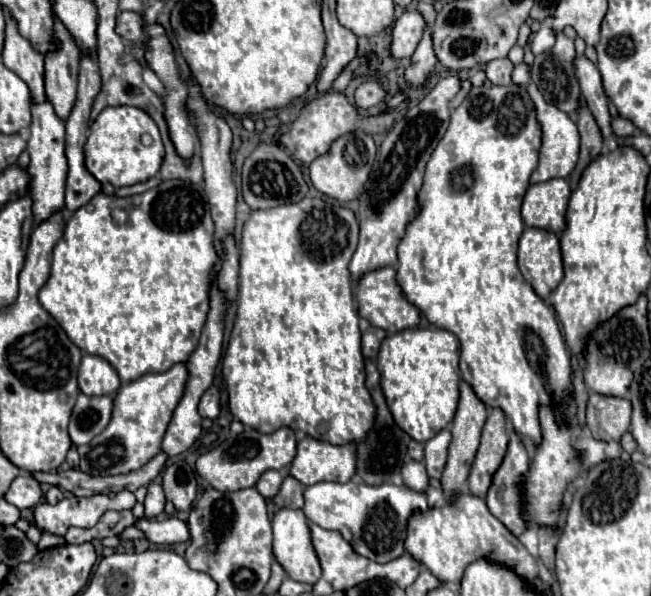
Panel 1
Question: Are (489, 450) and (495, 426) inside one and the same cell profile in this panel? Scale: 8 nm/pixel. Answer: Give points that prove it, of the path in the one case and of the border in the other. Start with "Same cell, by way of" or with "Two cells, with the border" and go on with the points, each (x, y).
Same cell, by way of (491, 449)

